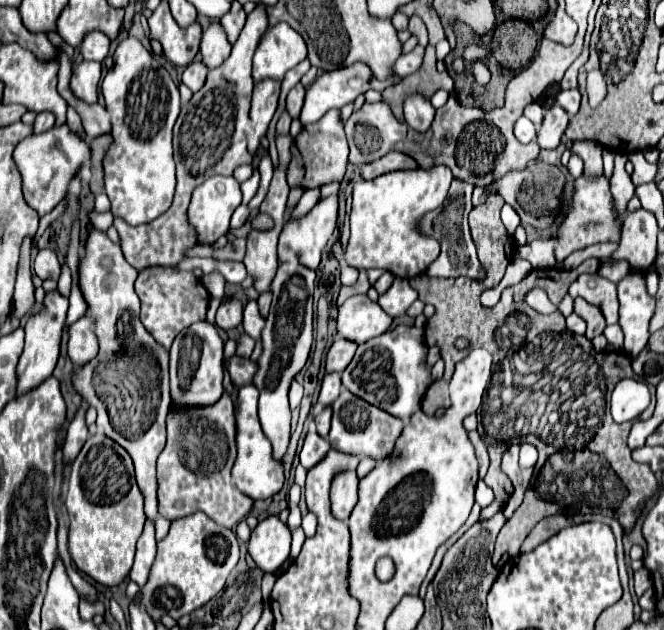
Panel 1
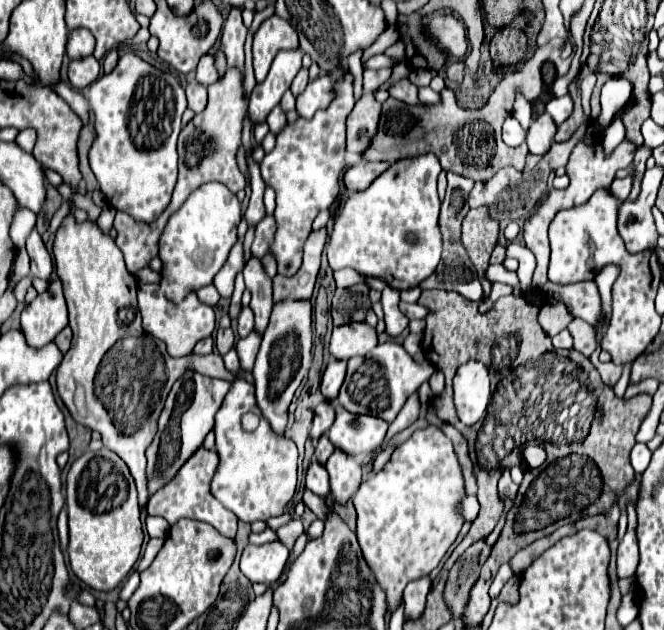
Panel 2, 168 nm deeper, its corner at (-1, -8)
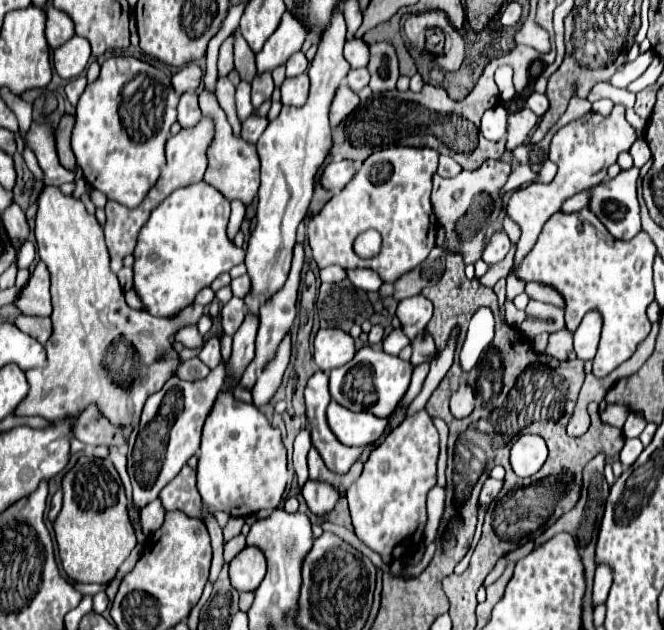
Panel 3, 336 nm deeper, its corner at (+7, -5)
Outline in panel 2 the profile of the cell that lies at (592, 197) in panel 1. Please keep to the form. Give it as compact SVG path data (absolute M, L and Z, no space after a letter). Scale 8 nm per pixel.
M585 137L573 147L571 155L569 155L569 161L565 165L565 173L569 175L569 187L563 189L563 191L549 191L547 197L537 205L537 209L533 211L533 215L529 219L525 219L525 225L523 225L523 239L525 239L525 245L535 253L537 257L537 267L535 267L535 273L533 273L533 279L531 279L531 291L537 291L541 285L547 283L547 265L549 265L549 239L547 239L547 227L549 223L553 221L553 215L561 209L571 209L571 207L577 207L577 205L583 205L585 201L589 201L591 193L595 193L597 189L601 187L607 187L611 185L611 181L615 179L615 173L619 169L627 169L633 161L633 153L635 153L637 145L631 143L629 139L623 139L609 155L603 151L603 145L601 145L601 139L593 139L593 143L585 143Z

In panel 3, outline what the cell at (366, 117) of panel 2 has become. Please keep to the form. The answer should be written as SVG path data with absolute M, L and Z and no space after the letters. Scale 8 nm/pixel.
M347 84L339 86L339 90L333 98L333 104L331 104L331 114L329 114L331 126L337 128L337 124L341 124L345 120L345 116L349 116L349 112L353 112L357 108L357 104L359 104L359 96Z

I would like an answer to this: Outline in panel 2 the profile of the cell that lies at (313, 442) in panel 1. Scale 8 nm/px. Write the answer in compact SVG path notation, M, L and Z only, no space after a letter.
M313 461L313 463L309 465L309 471L307 471L307 489L313 491L315 495L319 495L321 499L331 497L327 469L321 467L317 461Z

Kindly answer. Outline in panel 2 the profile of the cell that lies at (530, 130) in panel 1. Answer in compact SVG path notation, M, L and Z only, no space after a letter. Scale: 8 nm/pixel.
M511 115L503 121L503 141L507 145L513 145L513 147L517 147L517 145L521 145L525 141L525 129Z

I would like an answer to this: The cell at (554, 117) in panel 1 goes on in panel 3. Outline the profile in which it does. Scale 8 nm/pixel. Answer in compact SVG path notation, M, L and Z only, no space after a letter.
M523 108L515 114L511 114L509 126L507 126L507 150L515 150L517 146L525 144L531 136L533 128L537 128L537 124L539 124L539 118L529 108Z

